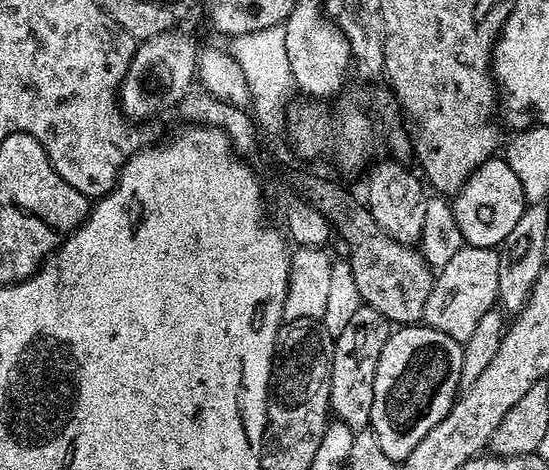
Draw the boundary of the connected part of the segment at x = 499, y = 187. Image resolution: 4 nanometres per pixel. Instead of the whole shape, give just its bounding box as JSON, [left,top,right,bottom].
[451,155,527,249]

